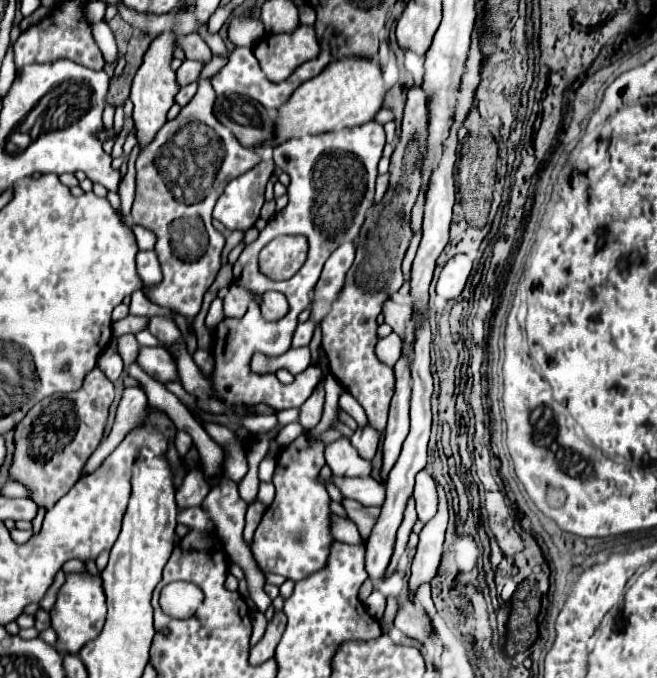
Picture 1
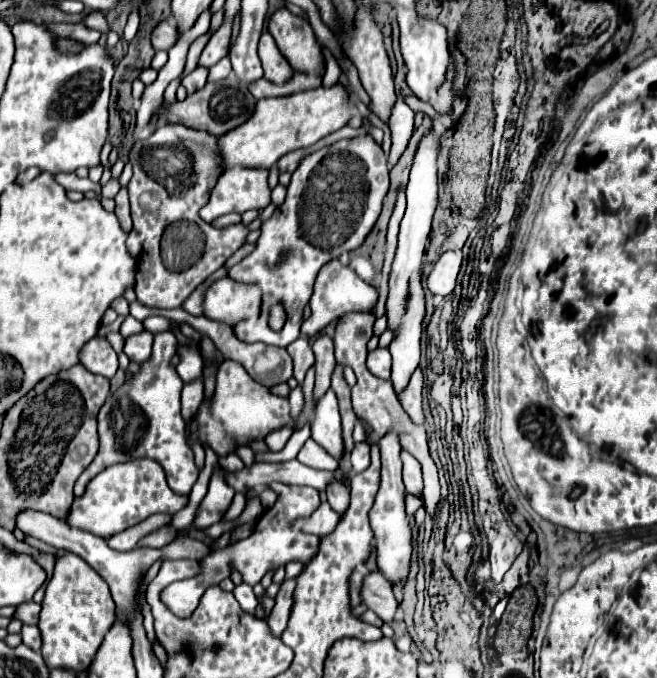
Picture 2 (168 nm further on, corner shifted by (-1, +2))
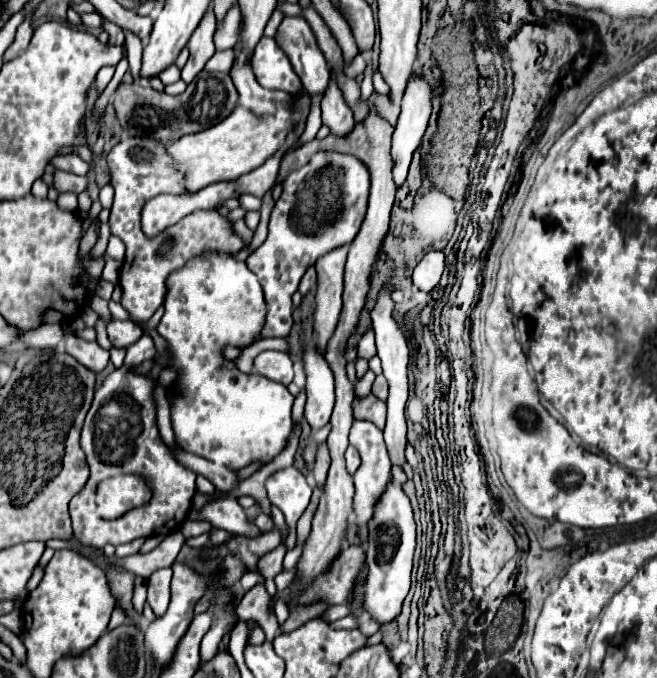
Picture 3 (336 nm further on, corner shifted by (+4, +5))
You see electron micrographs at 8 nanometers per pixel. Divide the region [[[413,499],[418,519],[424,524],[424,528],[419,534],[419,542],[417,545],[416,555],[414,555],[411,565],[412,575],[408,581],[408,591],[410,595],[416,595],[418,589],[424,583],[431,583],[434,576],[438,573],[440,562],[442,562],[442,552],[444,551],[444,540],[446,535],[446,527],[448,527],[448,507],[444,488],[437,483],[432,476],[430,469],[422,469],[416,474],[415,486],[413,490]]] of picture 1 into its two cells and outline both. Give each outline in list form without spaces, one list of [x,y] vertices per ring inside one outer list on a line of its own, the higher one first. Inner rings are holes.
[[[428,468],[422,469],[416,474],[412,496],[415,499],[418,519],[423,524],[434,518],[435,513],[438,512],[439,497],[437,484],[437,480],[435,480]]]
[[[437,484],[439,507],[434,518],[425,522],[424,528],[419,534],[416,555],[414,555],[411,565],[412,575],[408,581],[408,591],[410,595],[416,595],[418,589],[424,583],[431,583],[438,573],[440,562],[442,562],[442,552],[444,551],[444,540],[446,527],[448,527],[448,507],[444,488]]]

